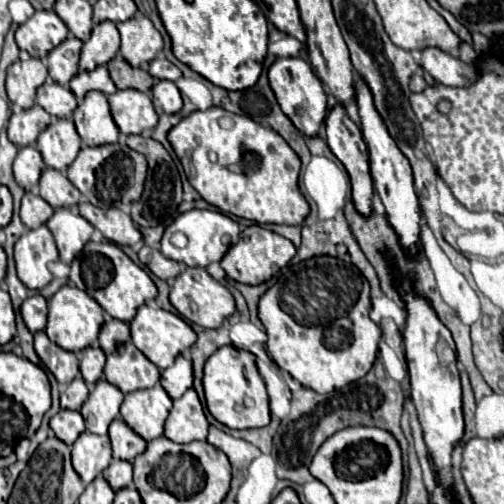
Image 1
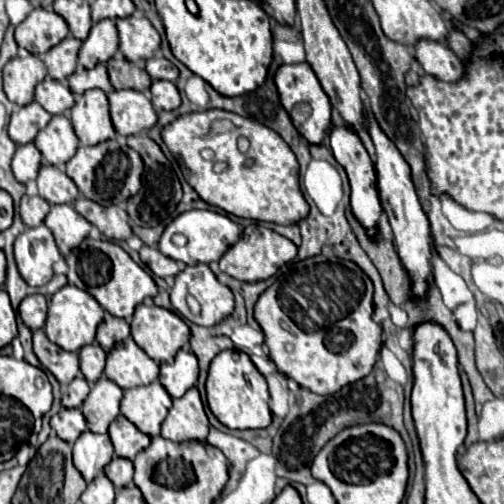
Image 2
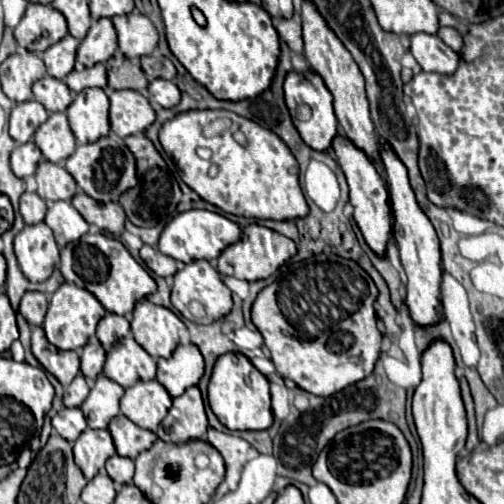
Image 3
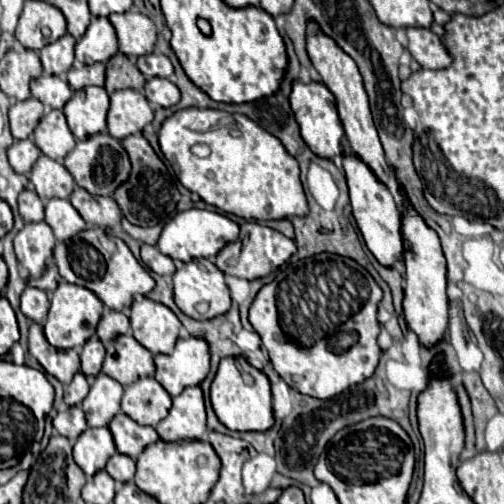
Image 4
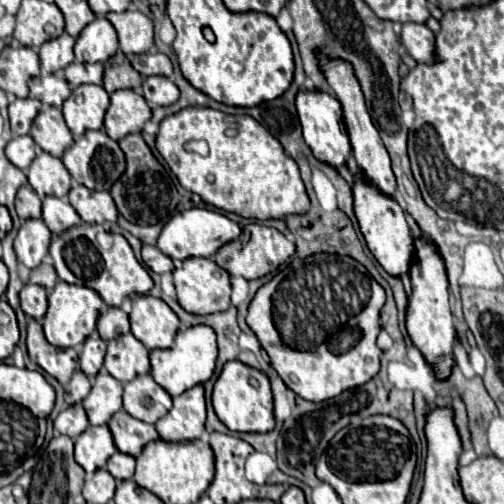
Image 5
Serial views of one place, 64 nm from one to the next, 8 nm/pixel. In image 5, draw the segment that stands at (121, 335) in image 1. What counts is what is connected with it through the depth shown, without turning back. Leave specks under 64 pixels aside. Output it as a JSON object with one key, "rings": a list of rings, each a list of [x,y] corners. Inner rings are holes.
{"rings":[[[104,308],[100,318],[98,318],[98,324],[96,324],[96,330],[100,334],[102,340],[112,340],[116,336],[122,336],[122,334],[128,334],[130,332],[130,324],[128,324],[128,314],[122,310],[122,308]]]}

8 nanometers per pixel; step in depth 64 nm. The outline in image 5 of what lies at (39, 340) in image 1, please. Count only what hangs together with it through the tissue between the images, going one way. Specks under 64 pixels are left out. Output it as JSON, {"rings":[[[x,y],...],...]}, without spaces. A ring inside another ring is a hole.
{"rings":[[[34,318],[28,320],[28,354],[30,360],[36,362],[44,372],[48,372],[52,378],[56,378],[62,386],[68,384],[72,378],[72,372],[78,364],[78,354],[74,348],[58,348],[52,346],[42,332],[42,324]]]}

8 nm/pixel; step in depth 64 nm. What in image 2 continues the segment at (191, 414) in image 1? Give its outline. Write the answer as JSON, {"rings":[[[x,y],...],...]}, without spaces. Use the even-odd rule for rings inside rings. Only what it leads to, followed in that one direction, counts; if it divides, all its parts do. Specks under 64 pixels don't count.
{"rings":[[[190,388],[182,398],[174,400],[166,420],[162,422],[162,438],[172,442],[188,442],[200,440],[204,442],[208,436],[208,418],[204,412],[204,404],[200,400],[198,388]]]}

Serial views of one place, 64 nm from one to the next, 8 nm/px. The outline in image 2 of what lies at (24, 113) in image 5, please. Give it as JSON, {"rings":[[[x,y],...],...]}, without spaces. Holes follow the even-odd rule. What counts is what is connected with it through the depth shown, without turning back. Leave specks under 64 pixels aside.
{"rings":[[[38,102],[16,106],[10,116],[8,134],[16,144],[28,144],[36,138],[36,132],[48,124],[48,120],[50,114]]]}

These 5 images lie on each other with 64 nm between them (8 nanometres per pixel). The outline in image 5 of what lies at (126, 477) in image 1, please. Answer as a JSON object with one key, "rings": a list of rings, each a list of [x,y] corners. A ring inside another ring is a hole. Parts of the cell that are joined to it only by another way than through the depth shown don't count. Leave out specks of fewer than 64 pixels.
{"rings":[[[116,452],[110,460],[108,460],[108,470],[116,480],[128,480],[134,476],[134,458],[130,454],[122,454]]]}

